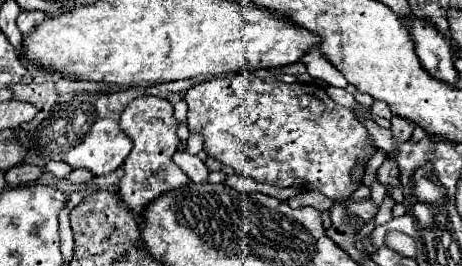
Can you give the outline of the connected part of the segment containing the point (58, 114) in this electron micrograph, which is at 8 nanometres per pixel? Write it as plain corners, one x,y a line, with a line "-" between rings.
193,79
179,80
171,84
157,84
157,86
131,86
117,94
77,94
71,102
59,102
51,108
49,116
37,126
33,138
35,138
35,152
43,160
59,160
67,162
73,168
87,168
95,176
103,176
113,172
123,164
127,154
131,152
131,138
123,134
119,128
119,118
125,106
143,94
155,94
155,96
167,96
169,92
187,90
198,82

